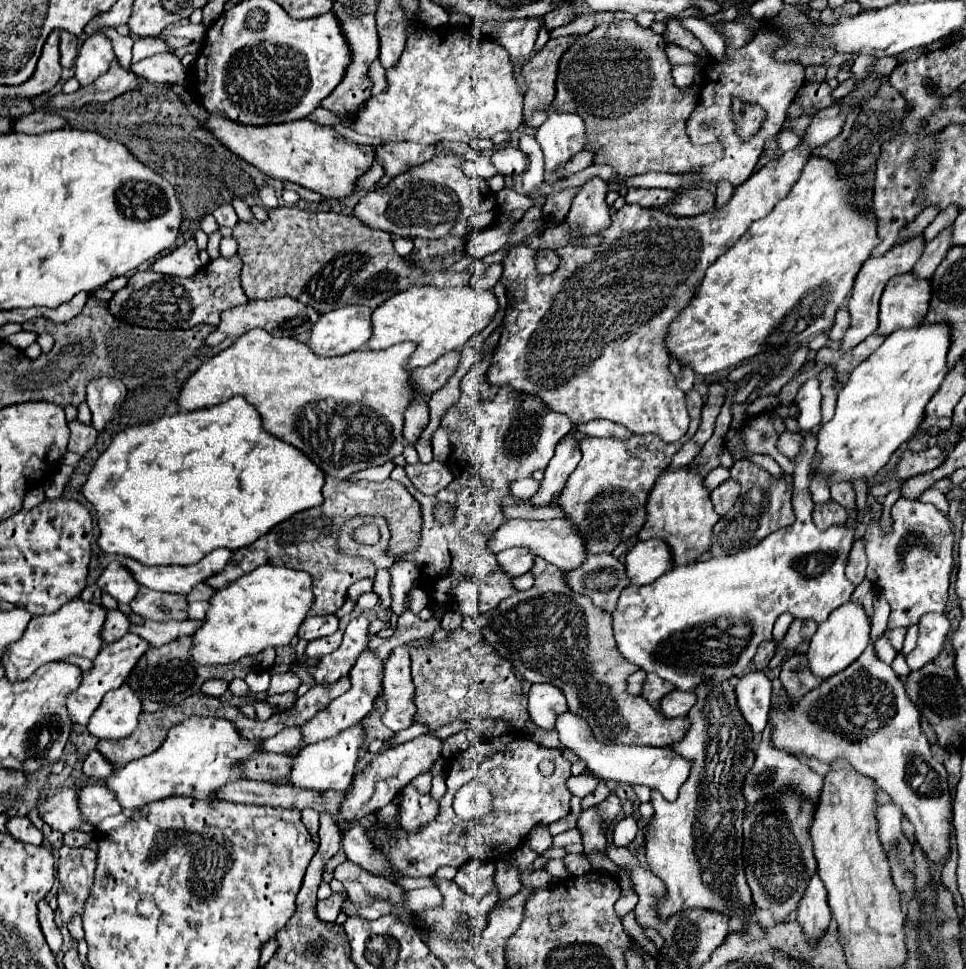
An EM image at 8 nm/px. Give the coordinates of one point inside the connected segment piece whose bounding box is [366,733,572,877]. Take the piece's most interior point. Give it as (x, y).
(490, 826)

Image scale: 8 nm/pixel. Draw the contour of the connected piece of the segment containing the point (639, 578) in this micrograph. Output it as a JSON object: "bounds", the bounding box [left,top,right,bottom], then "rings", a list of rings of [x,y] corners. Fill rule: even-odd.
{"bounds":[626,539,672,585],"rings":[[[660,539],[638,541],[626,555],[626,577],[632,585],[646,585],[672,569],[672,557]]]}

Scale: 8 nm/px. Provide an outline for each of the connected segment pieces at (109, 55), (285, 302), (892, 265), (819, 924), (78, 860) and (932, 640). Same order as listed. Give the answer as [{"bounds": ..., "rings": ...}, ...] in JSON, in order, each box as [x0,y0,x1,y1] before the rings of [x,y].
[{"bounds":[74,33,114,87],"rings":[[[102,33],[90,35],[84,43],[82,49],[76,57],[74,63],[74,77],[78,79],[80,87],[86,87],[94,83],[100,75],[104,75],[114,59],[114,51],[110,45],[110,39]]]},{"bounds":[206,295,320,347],"rings":[[[286,295],[276,297],[276,299],[268,299],[268,301],[250,301],[246,305],[236,307],[236,309],[224,311],[218,329],[206,339],[206,345],[216,347],[224,339],[236,341],[238,337],[242,337],[244,333],[248,333],[250,329],[256,329],[256,327],[268,331],[274,337],[302,337],[302,333],[308,333],[310,327],[314,327],[318,317],[320,317],[320,311],[314,311],[312,307],[304,307],[304,303],[298,303],[296,299],[290,299]]]},{"bounds":[842,235,924,349],"rings":[[[914,235],[912,239],[904,241],[904,243],[898,243],[894,245],[890,251],[886,251],[882,257],[874,257],[874,259],[868,259],[858,277],[856,277],[856,283],[854,283],[854,289],[850,293],[850,301],[848,301],[848,309],[850,309],[850,315],[852,315],[852,325],[850,329],[846,331],[844,339],[842,339],[842,349],[852,349],[856,347],[860,341],[864,341],[870,333],[876,331],[878,327],[878,301],[880,301],[880,295],[888,283],[888,279],[892,279],[894,275],[900,275],[900,273],[908,273],[912,271],[912,267],[916,265],[916,261],[920,259],[922,255],[922,249],[924,249],[924,239],[922,235]]]},{"bounds":[796,873,832,941],"rings":[[[814,873],[810,877],[796,913],[798,913],[798,923],[802,925],[808,939],[816,941],[826,931],[826,927],[832,919],[832,913],[828,907],[828,893],[826,893],[818,873]]]},{"bounds":[58,845,96,925],"rings":[[[62,845],[58,849],[58,911],[62,921],[68,925],[72,917],[82,917],[84,903],[94,885],[96,853],[90,847],[72,849]]]},{"bounds":[906,613,950,671],"rings":[[[928,613],[922,617],[922,623],[918,623],[918,627],[918,645],[912,653],[906,655],[910,671],[922,669],[926,663],[930,663],[942,653],[942,647],[950,631],[950,621],[946,613]]]}]

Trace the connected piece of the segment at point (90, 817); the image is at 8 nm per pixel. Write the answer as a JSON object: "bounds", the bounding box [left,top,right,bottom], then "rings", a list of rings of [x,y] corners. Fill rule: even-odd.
{"bounds":[78,783,122,825],"rings":[[[90,783],[82,787],[78,801],[80,801],[80,811],[84,819],[92,825],[98,825],[102,819],[110,815],[122,813],[122,805],[118,803],[118,799],[114,799],[114,795],[106,791],[106,785],[100,785],[100,783]]]}

